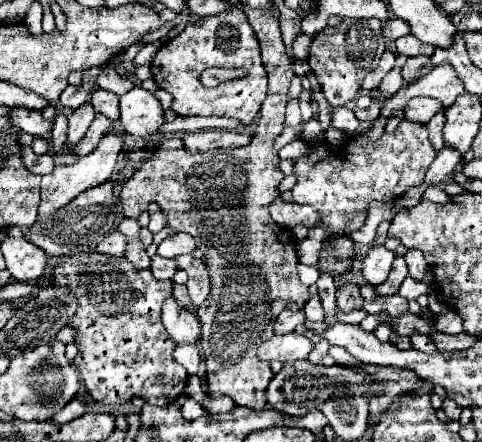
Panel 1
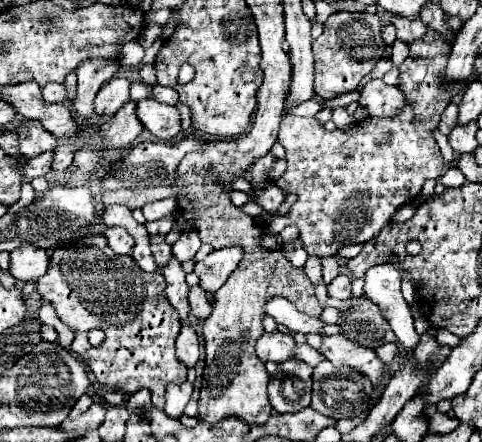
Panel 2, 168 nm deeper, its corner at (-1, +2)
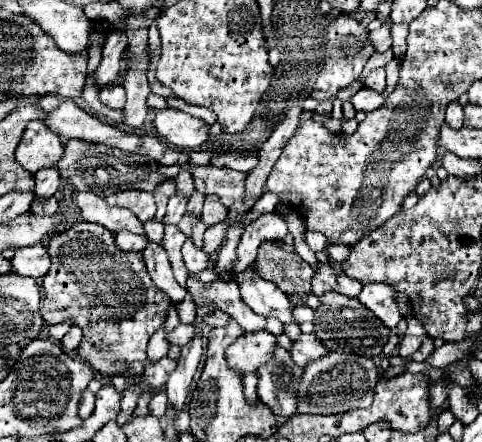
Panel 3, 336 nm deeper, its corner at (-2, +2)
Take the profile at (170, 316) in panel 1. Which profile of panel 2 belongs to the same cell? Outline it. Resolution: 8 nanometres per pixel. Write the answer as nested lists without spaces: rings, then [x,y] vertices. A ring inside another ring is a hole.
[[[172,256],[170,262],[162,268],[162,274],[166,278],[166,298],[176,308],[180,318],[188,318],[188,314],[190,314],[190,304],[188,304],[190,286],[184,280],[186,274],[182,270],[182,264]]]

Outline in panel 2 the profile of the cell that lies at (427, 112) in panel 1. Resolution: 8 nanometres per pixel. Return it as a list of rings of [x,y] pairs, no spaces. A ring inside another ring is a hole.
[[[370,80],[360,92],[360,106],[364,106],[370,116],[394,116],[402,104],[402,90],[396,86],[388,86],[382,80]]]

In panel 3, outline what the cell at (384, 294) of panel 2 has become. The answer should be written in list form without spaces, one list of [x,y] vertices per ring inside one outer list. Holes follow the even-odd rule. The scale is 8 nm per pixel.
[[[367,284],[359,292],[357,300],[389,328],[395,328],[403,320],[397,306],[397,292],[391,288],[391,284]]]

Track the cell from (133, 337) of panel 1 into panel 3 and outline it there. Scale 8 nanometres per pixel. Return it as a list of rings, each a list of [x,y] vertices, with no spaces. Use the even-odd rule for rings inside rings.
[[[77,222],[69,230],[53,236],[49,240],[47,252],[51,256],[51,268],[49,268],[47,276],[43,276],[43,284],[41,284],[43,286],[43,298],[39,304],[45,324],[61,324],[67,318],[73,318],[73,324],[83,328],[83,338],[85,338],[77,346],[79,358],[89,362],[103,376],[125,374],[125,372],[129,372],[131,362],[135,362],[135,360],[143,362],[143,366],[145,366],[145,370],[141,374],[143,386],[153,390],[153,392],[161,390],[165,386],[167,376],[175,370],[177,362],[167,358],[167,356],[163,356],[157,362],[151,362],[147,358],[145,350],[147,350],[149,338],[167,320],[167,310],[171,306],[171,300],[165,292],[161,292],[159,288],[153,286],[153,282],[147,274],[143,256],[121,252],[113,244],[113,234],[107,228],[103,228],[99,224],[91,224],[91,222]]]

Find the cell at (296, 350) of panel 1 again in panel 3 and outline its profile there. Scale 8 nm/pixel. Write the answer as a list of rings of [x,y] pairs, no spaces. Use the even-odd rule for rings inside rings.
[[[267,330],[245,332],[243,338],[239,338],[227,348],[225,356],[231,368],[247,374],[259,368],[259,364],[265,364],[267,360],[271,360],[271,352],[275,352],[275,348],[277,348],[275,334]]]

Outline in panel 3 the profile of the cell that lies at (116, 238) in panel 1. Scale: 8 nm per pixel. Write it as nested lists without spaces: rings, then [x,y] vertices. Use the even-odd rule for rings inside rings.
[[[119,232],[115,234],[115,246],[121,248],[123,252],[141,252],[145,248],[147,240],[139,234],[133,232]]]

